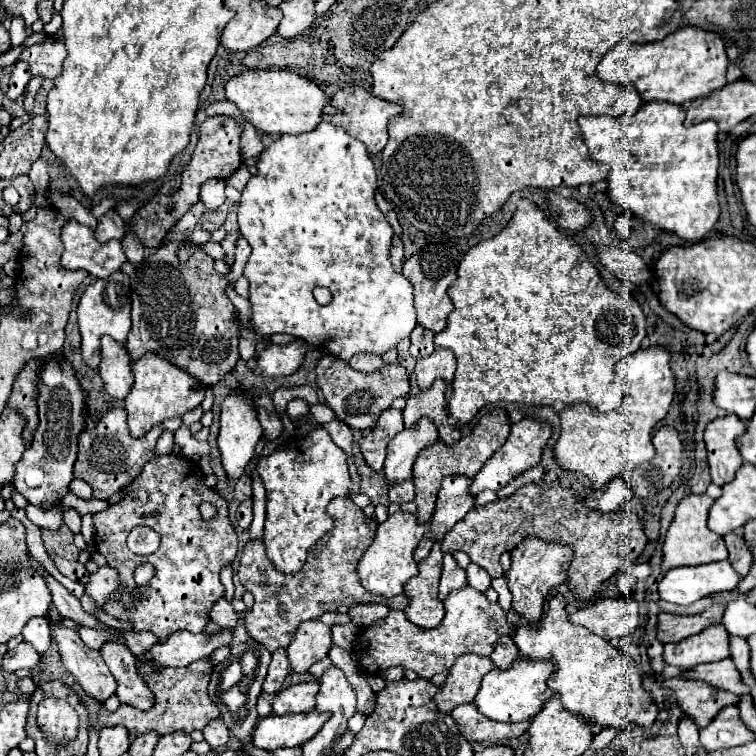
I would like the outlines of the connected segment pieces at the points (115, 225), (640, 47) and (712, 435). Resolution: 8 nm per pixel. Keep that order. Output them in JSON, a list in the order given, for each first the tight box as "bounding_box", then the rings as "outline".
[{"bounding_box":[96,210,124,242],"outline":[[[116,210],[106,212],[102,218],[98,218],[98,226],[96,226],[96,238],[100,242],[108,242],[112,238],[122,240],[124,236],[124,220],[118,216]]]},{"bounding_box":[596,26,728,104],"outline":[[[686,26],[660,42],[632,44],[628,40],[618,42],[598,64],[596,74],[604,82],[632,84],[644,102],[662,100],[672,104],[684,104],[688,100],[710,94],[726,84],[728,68],[728,40],[710,30]]]},{"bounding_box":[704,414,746,486],"outline":[[[728,414],[724,418],[716,418],[708,424],[704,432],[704,442],[708,450],[710,474],[712,482],[724,486],[732,482],[736,470],[742,466],[742,458],[738,452],[736,440],[746,432],[746,422],[736,414]]]}]

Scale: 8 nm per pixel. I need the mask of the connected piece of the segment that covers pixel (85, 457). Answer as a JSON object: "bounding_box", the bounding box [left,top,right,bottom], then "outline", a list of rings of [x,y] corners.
{"bounding_box":[74,408,162,500],"outline":[[[112,408],[90,428],[80,432],[78,438],[78,460],[74,464],[74,478],[82,478],[92,486],[92,496],[108,500],[122,486],[128,486],[142,470],[142,466],[154,456],[154,446],[162,434],[162,424],[156,424],[148,434],[132,438],[126,424],[126,410]]]}

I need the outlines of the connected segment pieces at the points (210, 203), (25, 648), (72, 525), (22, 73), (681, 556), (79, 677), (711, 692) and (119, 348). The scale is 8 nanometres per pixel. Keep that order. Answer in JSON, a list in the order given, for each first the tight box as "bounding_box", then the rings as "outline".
[{"bounding_box":[200,180,226,210],"outline":[[[208,180],[204,186],[202,186],[202,192],[200,192],[200,200],[202,204],[208,208],[208,210],[218,210],[226,196],[224,196],[224,180]]]},{"bounding_box":[2,642,40,672],"outline":[[[22,642],[14,650],[8,650],[4,654],[2,668],[6,668],[8,672],[16,672],[18,668],[34,668],[38,666],[38,662],[40,662],[40,654],[28,642]]]},{"bounding_box":[64,510,80,534],"outline":[[[64,510],[64,524],[72,530],[72,534],[80,532],[80,514],[76,510]]]},{"bounding_box":[6,61,30,100],"outline":[[[18,61],[12,71],[10,88],[8,88],[6,96],[8,96],[10,100],[16,100],[18,96],[22,96],[24,90],[26,90],[26,84],[28,84],[30,79],[30,66],[24,61]]]},{"bounding_box":[662,494,728,572],"outline":[[[690,494],[680,500],[680,504],[676,508],[676,516],[674,516],[670,530],[666,534],[666,540],[664,540],[664,562],[662,562],[664,572],[678,568],[678,566],[700,566],[700,564],[720,562],[720,560],[728,558],[728,550],[726,550],[722,536],[714,534],[706,526],[708,510],[712,508],[712,504],[714,504],[714,498],[710,498],[706,494]]]},{"bounding_box":[50,624,116,704],"outline":[[[52,624],[50,628],[64,666],[76,676],[76,682],[90,698],[104,704],[116,692],[116,680],[104,664],[100,652],[86,648],[80,636],[62,624]]]},{"bounding_box":[664,678,740,728],"outline":[[[672,678],[672,680],[664,680],[664,686],[676,692],[682,712],[696,718],[696,724],[700,728],[706,728],[724,706],[740,702],[740,694],[726,692],[698,680]]]},{"bounding_box":[100,336,134,400],"outline":[[[110,336],[102,338],[100,376],[104,380],[106,392],[116,400],[126,398],[134,384],[134,374],[130,370],[130,354],[126,346]]]}]

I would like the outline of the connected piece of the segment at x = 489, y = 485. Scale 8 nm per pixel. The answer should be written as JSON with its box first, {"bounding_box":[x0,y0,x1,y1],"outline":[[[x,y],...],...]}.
{"bounding_box":[470,418,552,496],"outline":[[[522,418],[520,422],[514,422],[512,424],[512,430],[510,430],[510,436],[508,440],[504,442],[504,446],[482,466],[482,470],[474,476],[474,482],[470,486],[470,492],[476,496],[478,492],[482,490],[494,490],[498,492],[502,486],[506,486],[516,474],[536,466],[542,458],[542,450],[546,446],[546,442],[550,440],[552,436],[552,426],[538,420],[538,418]]]}

